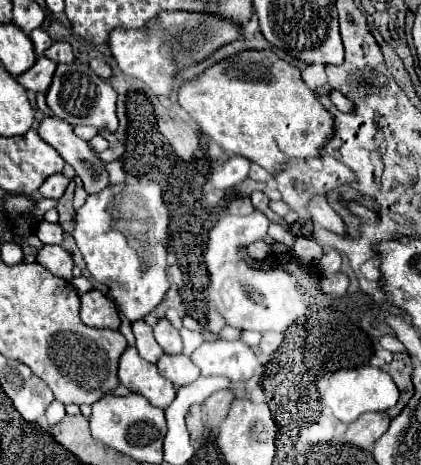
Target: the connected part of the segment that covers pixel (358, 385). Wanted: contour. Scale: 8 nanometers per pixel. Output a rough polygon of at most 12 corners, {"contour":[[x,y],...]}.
{"contour":[[342,368],[318,380],[324,406],[346,424],[398,402],[390,374]]}

